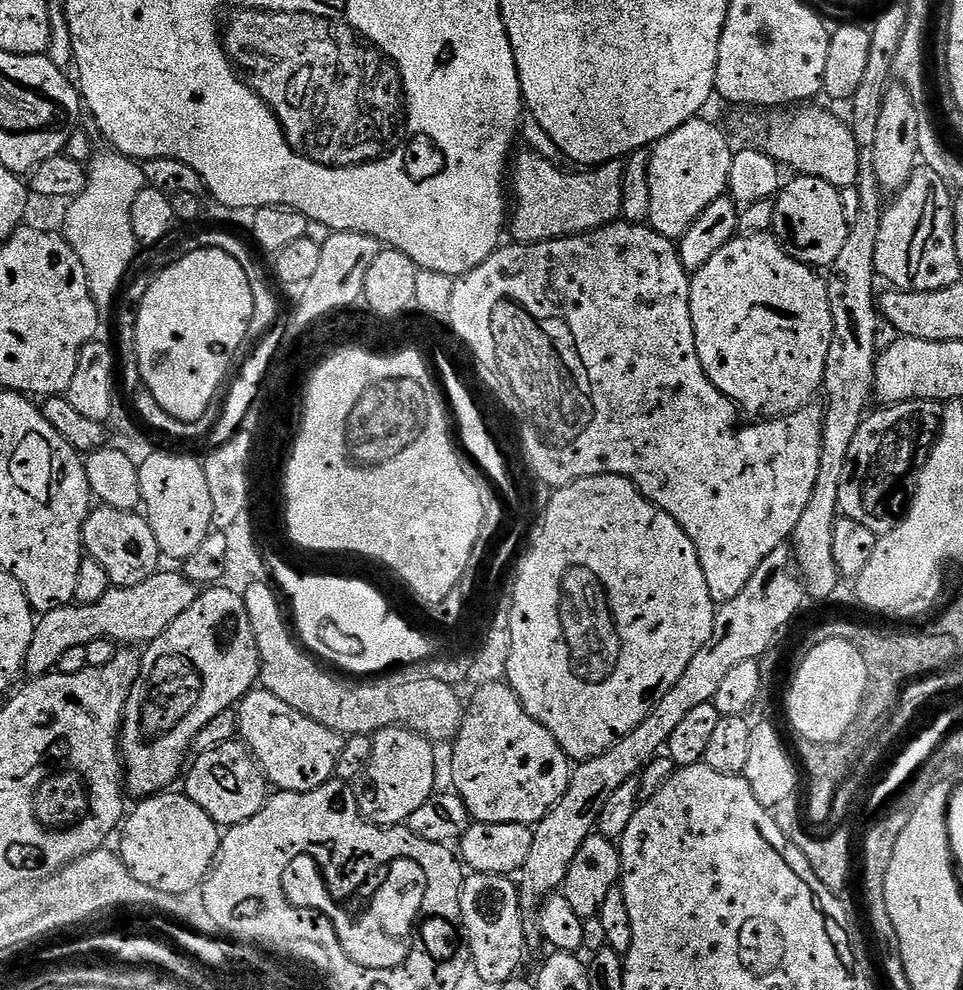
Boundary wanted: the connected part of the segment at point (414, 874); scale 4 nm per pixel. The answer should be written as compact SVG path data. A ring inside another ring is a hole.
M310 852L298 855L283 871L282 888L288 903L327 917L338 934L343 952L364 969L400 966L412 949L426 894L426 874L422 866L410 858L382 862L354 890L350 890L350 884L330 882L324 870L324 864Z

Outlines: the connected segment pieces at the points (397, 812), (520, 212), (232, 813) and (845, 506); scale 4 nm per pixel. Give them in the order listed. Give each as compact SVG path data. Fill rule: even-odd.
M383 728L372 736L368 785L359 793L360 812L380 828L407 825L410 814L422 807L437 791L436 752L433 741L408 728Z
M536 152L515 153L510 164L510 236L517 244L541 244L547 240L561 240L564 236L580 236L583 232L593 232L605 228L607 224L621 219L622 182L624 181L624 160L612 160L591 170L563 172L556 164L551 164Z
M231 740L214 750L199 753L195 759L187 769L183 791L194 803L202 806L206 814L210 814L216 825L241 824L246 822L246 818L254 818L254 814L264 808L270 795L270 785L247 744Z
M907 400L877 409L876 413L865 415L858 434L854 434L850 454L846 454L846 466L842 469L838 502L840 512L847 519L862 522L862 526L882 537L894 531L908 515L916 477L940 435L942 408L934 400Z

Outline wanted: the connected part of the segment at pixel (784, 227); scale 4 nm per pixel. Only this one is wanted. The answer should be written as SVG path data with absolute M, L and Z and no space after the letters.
M797 175L781 187L774 203L774 222L771 235L792 257L803 264L811 264L817 270L827 269L838 258L846 242L848 223L842 214L840 189L830 186L823 178Z

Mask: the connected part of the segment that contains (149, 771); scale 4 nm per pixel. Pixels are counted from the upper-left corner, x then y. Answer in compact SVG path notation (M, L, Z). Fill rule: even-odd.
M212 586L197 595L194 606L174 618L174 622L157 640L143 649L138 682L126 702L124 724L120 727L120 754L124 762L126 788L136 798L155 796L171 789L186 768L184 755L189 755L194 738L210 718L235 709L240 701L257 687L260 679L260 651L250 626L250 614L239 591Z

